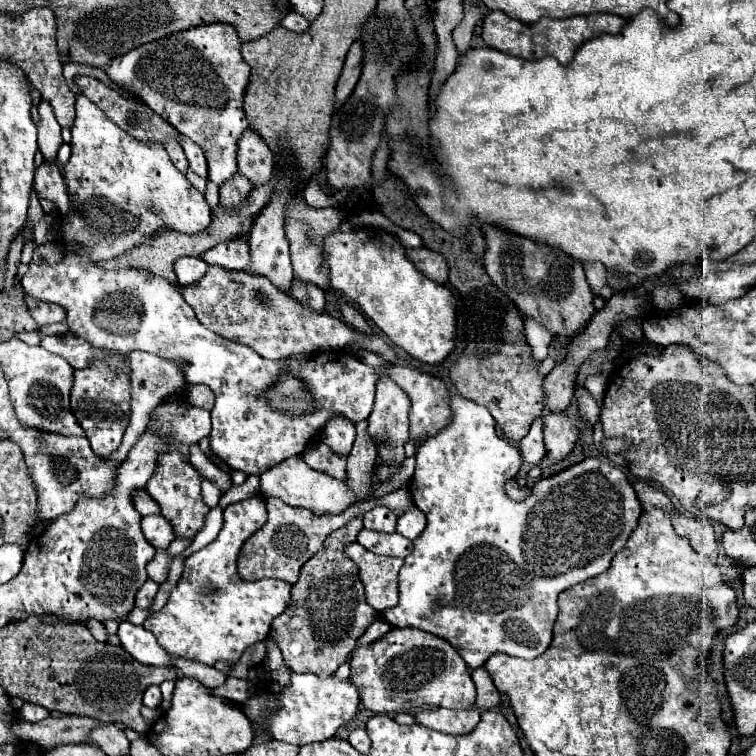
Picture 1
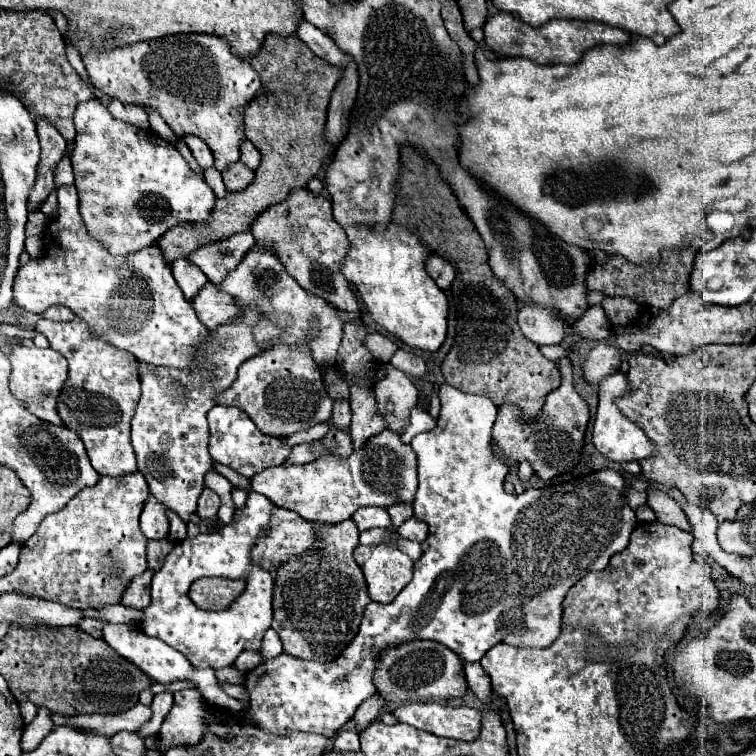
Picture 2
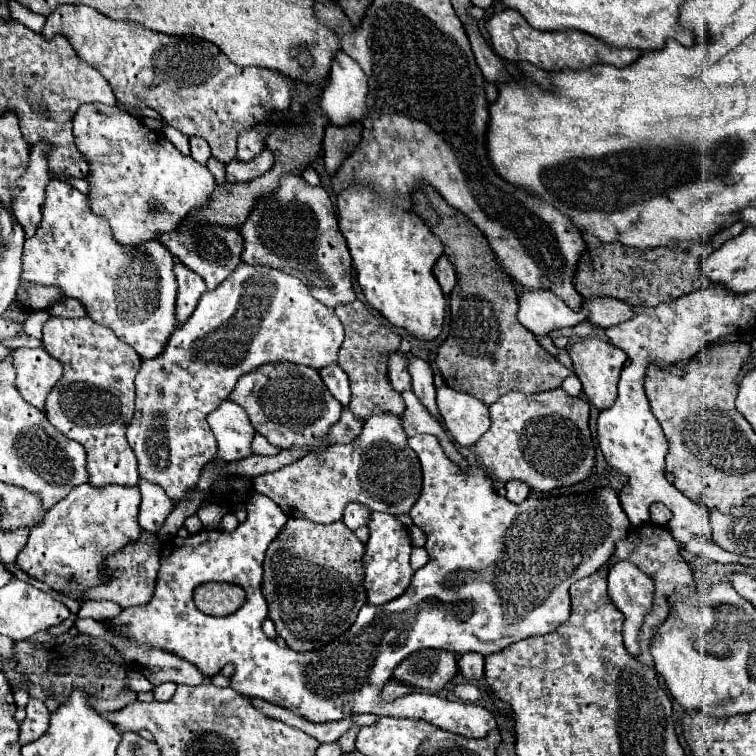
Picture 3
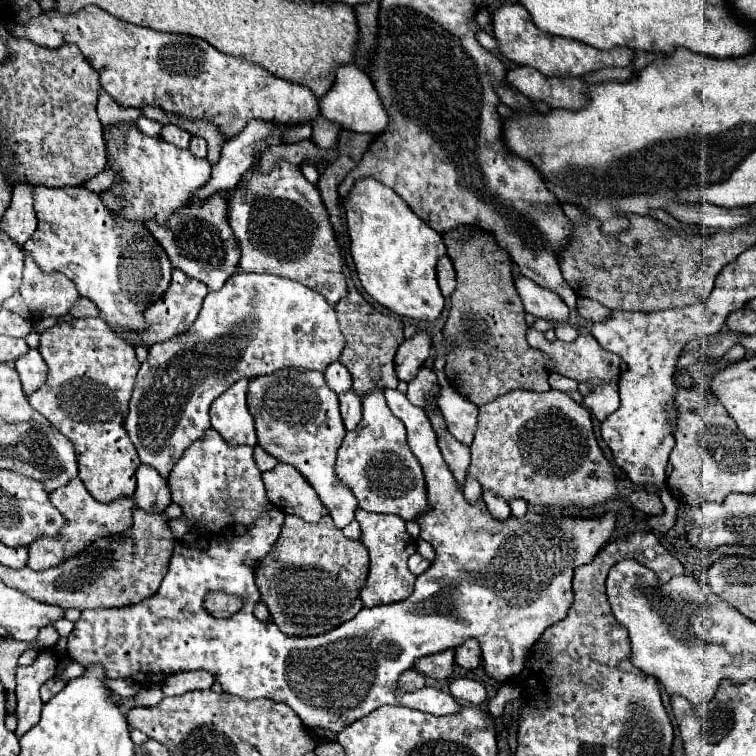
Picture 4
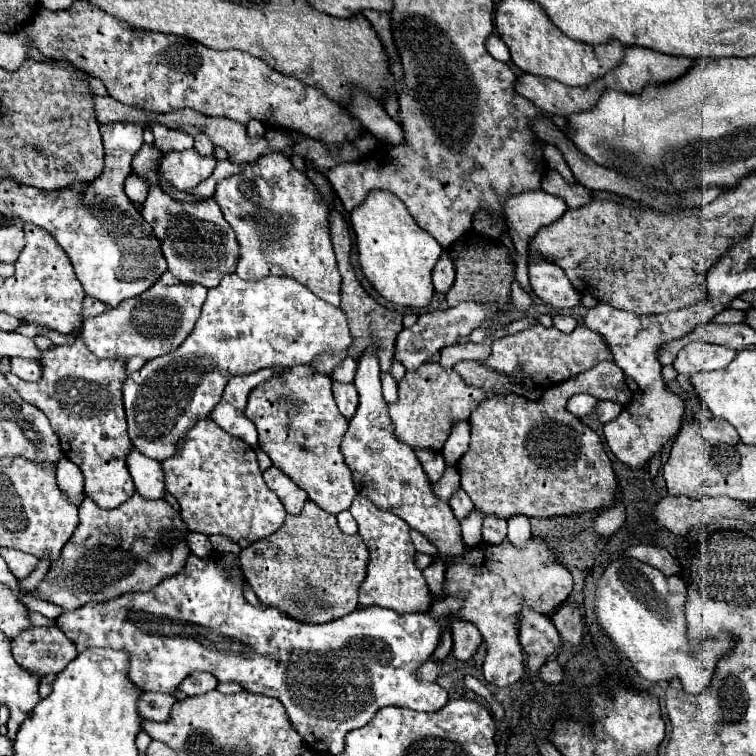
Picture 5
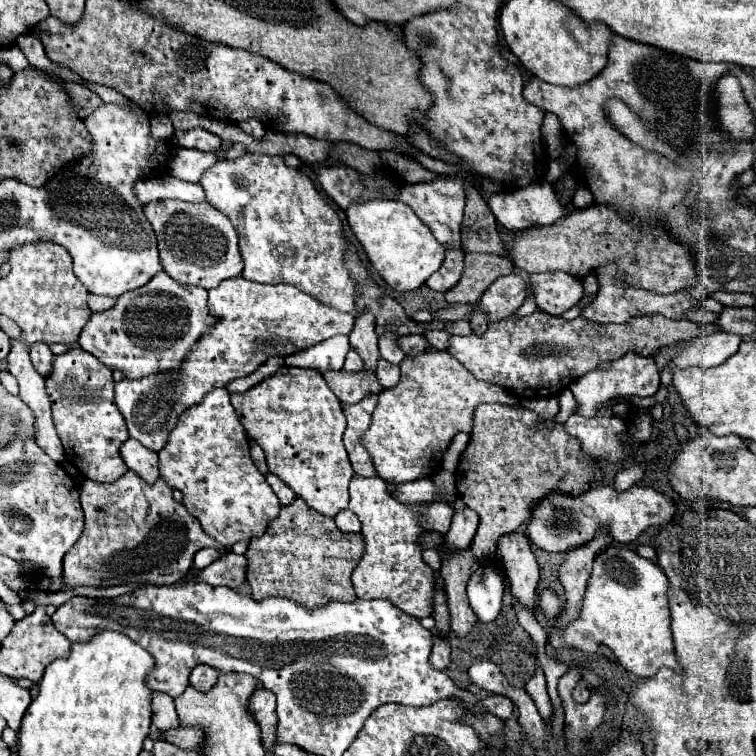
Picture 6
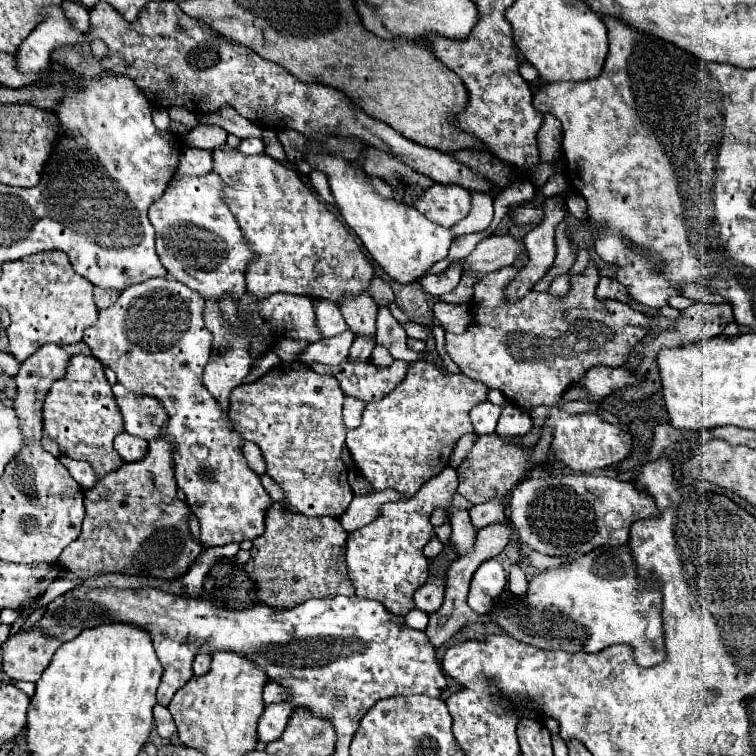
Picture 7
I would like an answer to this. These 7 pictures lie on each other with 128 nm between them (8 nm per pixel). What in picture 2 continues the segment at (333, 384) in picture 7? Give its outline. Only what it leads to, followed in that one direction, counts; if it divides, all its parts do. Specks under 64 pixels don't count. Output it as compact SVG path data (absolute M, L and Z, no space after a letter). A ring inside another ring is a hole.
M272 348L260 356L254 356L252 360L246 360L240 366L234 384L216 396L216 402L244 410L262 434L274 438L286 438L316 424L328 422L334 406L316 362L312 356L308 356L308 352L300 352L300 348ZM362 506L352 514L354 524L358 526L358 530L370 530L370 528L390 528L390 516L384 508L376 508L376 506Z

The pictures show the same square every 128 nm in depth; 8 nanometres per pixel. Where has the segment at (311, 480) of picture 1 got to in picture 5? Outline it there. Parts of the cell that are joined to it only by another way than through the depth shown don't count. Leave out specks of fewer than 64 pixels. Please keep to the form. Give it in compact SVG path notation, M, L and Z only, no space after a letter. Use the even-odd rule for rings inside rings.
M366 350L358 362L360 364L354 386L358 388L360 404L350 420L348 432L342 438L344 462L352 470L356 490L372 498L376 506L394 512L396 516L406 520L410 528L424 534L438 548L438 556L444 560L444 564L450 566L454 558L466 554L466 546L460 536L460 524L456 518L452 518L450 506L432 494L430 480L428 476L424 476L422 464L418 462L414 450L406 444L400 444L400 440L392 436L386 400L382 398L380 390L380 368L376 354L372 350ZM268 468L264 472L264 482L268 484L268 488L280 498L280 502L284 504L288 514L296 514L300 512L300 508L304 506L304 502L308 500L306 492L302 488L298 488L296 484L292 484L292 480L288 480L288 476L284 476L278 468Z

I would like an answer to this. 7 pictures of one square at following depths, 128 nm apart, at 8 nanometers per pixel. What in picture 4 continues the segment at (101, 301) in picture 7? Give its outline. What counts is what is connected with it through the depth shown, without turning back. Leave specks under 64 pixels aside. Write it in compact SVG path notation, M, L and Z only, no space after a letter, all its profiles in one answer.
M80 298L76 302L76 308L72 308L70 312L74 318L96 318L100 316L100 310L96 308L96 304L92 304L92 300L88 298Z

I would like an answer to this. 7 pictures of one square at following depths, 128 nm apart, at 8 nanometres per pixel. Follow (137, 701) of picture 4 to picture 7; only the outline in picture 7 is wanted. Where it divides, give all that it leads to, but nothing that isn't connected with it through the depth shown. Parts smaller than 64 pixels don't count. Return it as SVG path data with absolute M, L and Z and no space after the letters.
M154 706L154 722L156 722L156 730L162 738L170 738L176 732L176 724L172 720L172 714L164 706Z

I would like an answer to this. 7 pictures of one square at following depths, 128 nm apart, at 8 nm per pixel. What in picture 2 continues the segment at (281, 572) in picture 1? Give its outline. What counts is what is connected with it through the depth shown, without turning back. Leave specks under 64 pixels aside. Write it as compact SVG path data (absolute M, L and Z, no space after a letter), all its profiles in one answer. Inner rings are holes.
M274 508L268 532L256 542L254 560L256 564L264 564L268 572L274 572L292 554L306 552L312 546L312 536L314 528L302 516L286 508ZM200 578L190 588L192 602L202 610L226 610L244 592L242 580Z

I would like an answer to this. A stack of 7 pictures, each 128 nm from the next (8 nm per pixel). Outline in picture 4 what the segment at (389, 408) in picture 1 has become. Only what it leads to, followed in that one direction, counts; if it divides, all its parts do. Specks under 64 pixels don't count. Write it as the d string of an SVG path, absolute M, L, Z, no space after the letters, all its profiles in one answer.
M416 332L412 338L406 338L394 358L396 364L396 374L400 380L412 380L418 372L418 368L426 362L430 356L430 346L432 346L432 334L430 332Z

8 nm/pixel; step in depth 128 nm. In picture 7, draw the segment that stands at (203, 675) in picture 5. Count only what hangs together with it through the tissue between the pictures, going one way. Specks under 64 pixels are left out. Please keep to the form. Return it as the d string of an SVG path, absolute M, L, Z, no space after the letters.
M200 652L200 656L194 658L194 674L202 676L204 672L208 672L208 668L210 668L210 654Z

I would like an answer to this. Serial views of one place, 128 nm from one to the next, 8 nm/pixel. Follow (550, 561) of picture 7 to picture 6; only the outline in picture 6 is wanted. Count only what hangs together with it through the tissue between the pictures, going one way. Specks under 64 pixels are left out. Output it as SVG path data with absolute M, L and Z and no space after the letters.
M600 532L592 542L576 550L564 552L564 560L558 564L558 578L564 586L566 600L572 600L568 602L568 612L564 614L564 620L572 620L572 616L576 616L576 608L580 606L580 596L584 594L588 576L592 572L594 556L598 554L598 550L602 550L610 542L612 538L606 532Z

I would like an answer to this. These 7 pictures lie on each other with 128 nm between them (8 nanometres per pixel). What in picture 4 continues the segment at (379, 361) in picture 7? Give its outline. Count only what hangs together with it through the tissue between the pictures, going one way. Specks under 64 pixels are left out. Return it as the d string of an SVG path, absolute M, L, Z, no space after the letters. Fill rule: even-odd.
M384 388L384 396L386 396L386 402L390 406L390 410L402 420L406 430L408 430L408 444L410 444L410 450L414 452L414 456L420 460L422 468L424 468L424 476L426 476L426 484L428 484L428 494L430 494L430 510L426 514L422 514L418 518L418 524L420 524L420 538L426 540L428 544L432 544L432 548L436 550L436 560L430 564L430 568L420 574L416 578L416 588L414 588L414 594L404 602L404 604L386 604L386 606L380 606L380 608L362 608L352 620L340 624L338 628L332 628L330 632L324 632L324 634L318 634L318 636L306 636L306 638L298 638L298 636L286 636L276 624L272 622L262 622L254 616L254 604L260 600L260 594L254 586L254 564L258 560L262 560L270 546L276 542L278 534L280 534L280 524L284 520L284 514L276 508L276 516L272 516L272 520L262 520L260 524L256 524L256 528L252 528L252 532L244 532L244 536L234 536L232 538L232 544L220 544L220 538L218 536L200 536L200 544L196 544L196 548L188 548L186 544L182 542L176 542L174 546L174 554L172 558L176 560L170 560L170 566L168 566L168 574L164 576L160 588L156 594L144 598L142 602L138 604L130 604L130 606L122 606L122 608L104 608L104 610L84 610L80 620L74 624L74 630L70 632L68 636L68 654L72 660L76 660L78 664L86 666L86 664L104 664L106 668L106 674L108 678L132 678L134 682L138 684L160 684L164 678L168 678L170 674L176 674L176 672L184 672L184 670L208 670L210 674L214 674L214 678L222 684L222 688L230 694L236 694L240 698L272 698L276 702L284 702L288 704L296 714L298 718L302 720L302 724L308 728L308 730L314 730L314 728L322 728L322 730L330 730L334 734L342 732L346 726L354 724L356 720L368 716L370 712L374 712L376 708L384 706L384 704L396 704L396 706L406 706L406 708L414 708L414 710L422 710L422 712L428 712L428 714L434 714L434 716L444 716L444 714L452 714L452 712L458 712L459 704L454 700L450 694L446 692L438 692L436 688L422 688L422 690L416 690L416 692L404 692L400 690L398 686L398 678L404 670L412 668L412 664L422 658L422 656L428 656L428 654L436 654L436 652L442 652L442 650L448 650L448 648L456 648L460 642L464 642L466 638L476 638L480 642L480 648L482 648L482 654L488 656L488 674L504 684L508 682L510 678L516 678L522 670L524 670L524 664L526 664L526 656L528 656L528 650L536 644L536 640L542 636L542 632L556 624L558 620L562 620L572 604L572 574L574 574L574 568L582 566L582 564L588 564L592 562L592 558L598 554L598 550L604 546L604 542L610 538L612 530L614 530L614 516L612 514L606 514L602 518L592 518L592 520L582 520L582 518L570 518L570 516L550 516L550 514L534 514L534 512L528 512L524 518L516 520L516 518L508 518L506 522L496 522L486 504L480 500L478 504L468 504L462 496L462 490L458 488L454 476L450 474L446 462L442 460L440 456L440 448L436 444L436 434L430 426L430 420L428 416L412 406L406 396L394 388ZM208 592L224 592L224 594L232 594L232 596L240 596L244 606L230 618L214 618L212 614L206 612L204 608L204 598Z

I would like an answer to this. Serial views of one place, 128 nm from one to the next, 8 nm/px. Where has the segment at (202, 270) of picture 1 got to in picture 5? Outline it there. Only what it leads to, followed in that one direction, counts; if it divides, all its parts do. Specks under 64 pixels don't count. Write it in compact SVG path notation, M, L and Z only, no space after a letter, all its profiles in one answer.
M164 272L160 280L156 280L144 294L128 298L120 302L116 308L108 308L106 312L84 320L82 330L76 335L62 335L48 332L44 328L36 328L34 324L20 324L14 332L34 338L38 334L48 336L56 345L72 344L76 337L84 340L88 350L98 358L134 358L140 356L144 360L154 360L158 356L170 354L176 350L188 334L194 330L202 304L206 300L206 288L200 284L184 284L174 278L170 272Z

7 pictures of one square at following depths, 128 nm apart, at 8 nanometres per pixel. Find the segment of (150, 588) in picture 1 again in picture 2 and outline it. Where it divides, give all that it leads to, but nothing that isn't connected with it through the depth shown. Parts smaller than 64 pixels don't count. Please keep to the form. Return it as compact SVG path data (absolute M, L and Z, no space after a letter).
M148 568L144 574L132 578L122 594L120 604L130 606L130 608L138 608L138 610L146 608L150 604L150 580L152 580L152 576L154 576L154 570Z

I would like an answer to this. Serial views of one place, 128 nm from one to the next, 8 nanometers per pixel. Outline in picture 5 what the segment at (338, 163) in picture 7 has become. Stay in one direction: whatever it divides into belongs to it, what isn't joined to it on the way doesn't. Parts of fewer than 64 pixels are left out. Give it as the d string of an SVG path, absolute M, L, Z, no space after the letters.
M374 192L364 200L364 204L350 212L350 224L356 232L360 266L374 288L394 304L412 308L426 306L434 294L430 274L442 254L442 248L416 224L404 202L390 192Z

